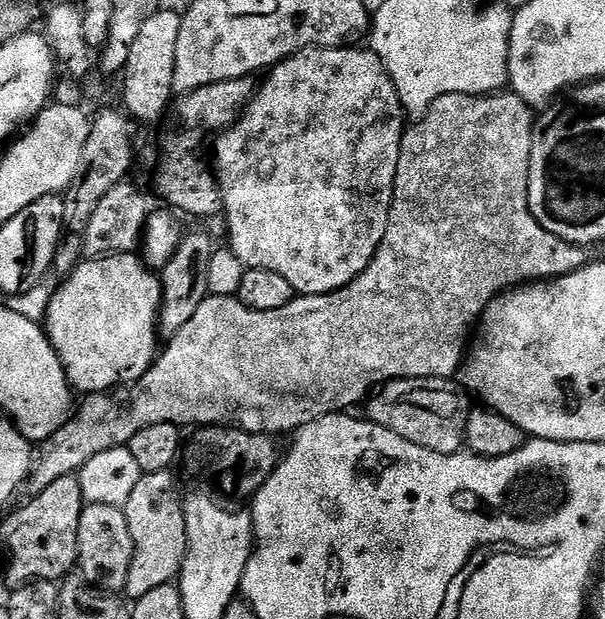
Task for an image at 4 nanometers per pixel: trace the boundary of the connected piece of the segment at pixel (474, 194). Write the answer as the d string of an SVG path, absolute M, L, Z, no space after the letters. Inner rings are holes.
M513 91L494 92L492 95L472 94L444 94L433 102L433 105L416 122L413 122L405 134L402 135L400 162L397 166L396 181L392 209L389 210L388 227L384 233L384 240L376 251L376 257L368 265L368 269L340 290L328 294L298 295L288 305L280 309L257 311L248 309L237 297L229 295L210 295L196 309L192 321L176 333L161 348L160 354L153 365L144 373L144 377L135 383L127 383L114 388L109 393L90 393L86 399L77 404L76 410L71 414L70 420L45 443L41 444L36 462L33 464L28 487L31 492L37 493L48 489L52 481L65 475L72 475L82 470L86 462L98 453L105 453L110 449L125 447L132 441L140 429L148 429L148 425L171 423L180 429L201 429L215 425L229 425L238 427L241 431L250 431L254 435L268 435L279 437L285 431L297 432L298 428L308 425L312 419L320 416L337 414L350 409L350 406L361 404L369 393L378 386L393 379L449 379L453 378L461 368L465 358L466 348L484 309L495 296L503 294L517 286L544 279L555 279L568 273L576 272L586 266L588 253L578 244L564 242L554 234L548 234L537 223L531 212L528 201L528 173L531 165L531 149L534 140L536 115L533 108Z

